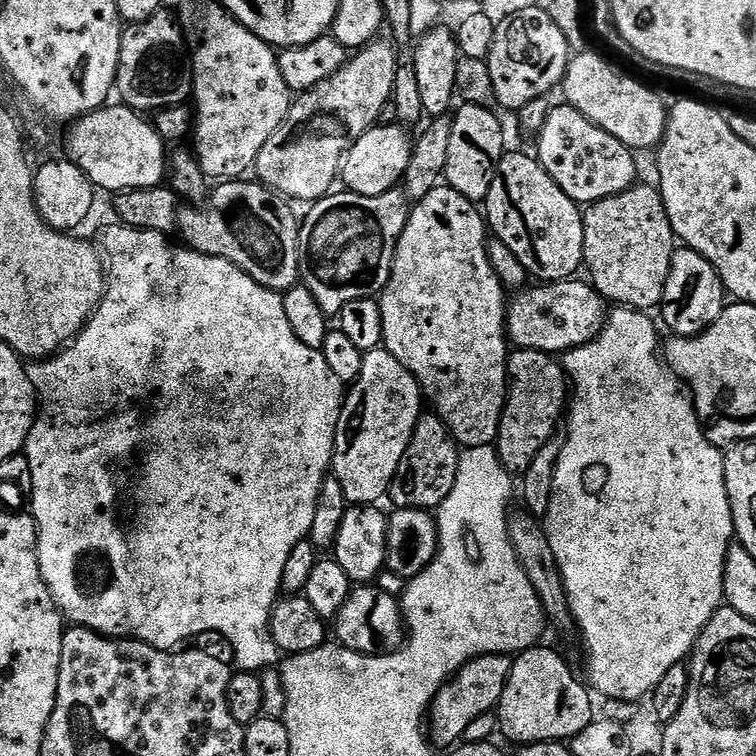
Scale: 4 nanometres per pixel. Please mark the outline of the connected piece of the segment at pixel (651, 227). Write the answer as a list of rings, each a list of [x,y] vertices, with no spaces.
[[[637,182],[622,194],[587,205],[584,214],[584,262],[587,275],[605,301],[637,310],[659,309],[678,247],[659,187]]]

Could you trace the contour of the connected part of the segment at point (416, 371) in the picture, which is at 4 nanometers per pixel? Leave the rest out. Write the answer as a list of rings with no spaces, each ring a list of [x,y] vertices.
[[[441,186],[430,190],[426,198],[415,201],[414,207],[409,211],[408,221],[400,235],[400,241],[394,254],[392,263],[392,273],[390,282],[384,287],[378,299],[380,309],[382,310],[382,330],[384,331],[383,347],[388,349],[406,370],[412,372],[412,376],[420,384],[423,395],[432,399],[435,415],[440,417],[449,432],[456,439],[457,445],[464,448],[473,448],[474,446],[495,445],[496,435],[500,429],[500,419],[504,409],[504,397],[508,395],[508,357],[510,355],[510,341],[508,338],[508,304],[506,303],[506,289],[500,283],[498,274],[494,274],[494,266],[488,257],[488,241],[490,239],[490,229],[486,223],[486,217],[479,207],[473,201],[458,194],[458,190],[447,186]]]

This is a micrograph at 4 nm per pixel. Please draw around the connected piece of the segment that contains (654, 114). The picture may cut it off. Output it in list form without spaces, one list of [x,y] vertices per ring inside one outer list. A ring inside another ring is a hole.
[[[595,50],[577,52],[568,61],[568,69],[562,81],[563,99],[578,110],[590,122],[594,122],[606,134],[614,134],[618,142],[627,148],[655,149],[664,140],[668,125],[669,109],[664,108],[660,96],[651,92],[644,84],[639,84],[632,76],[623,76],[608,60],[603,60]]]

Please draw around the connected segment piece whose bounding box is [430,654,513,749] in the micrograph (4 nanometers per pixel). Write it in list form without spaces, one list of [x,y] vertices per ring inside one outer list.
[[[508,654],[475,656],[441,688],[430,709],[430,736],[437,745],[440,743],[442,747],[451,749],[464,740],[466,726],[470,726],[474,718],[482,718],[482,714],[493,711],[499,705],[512,673],[512,661],[513,657]]]

